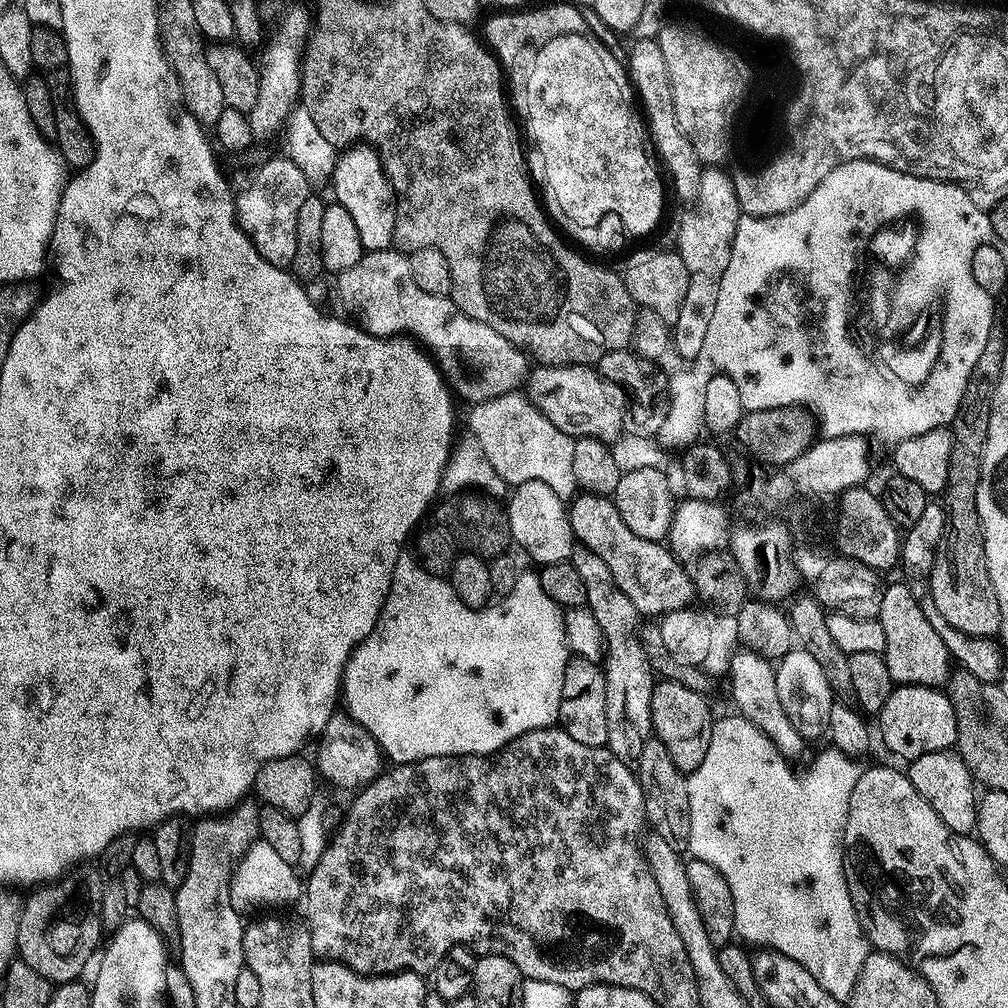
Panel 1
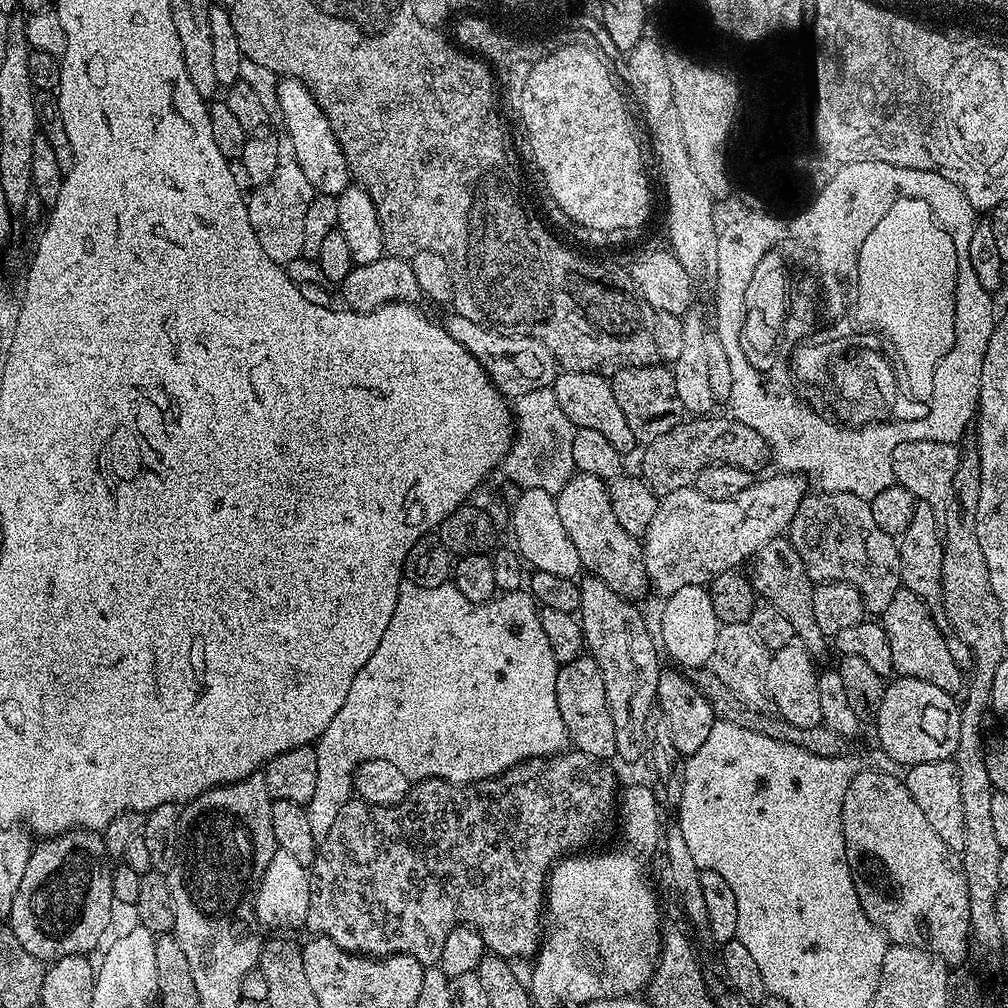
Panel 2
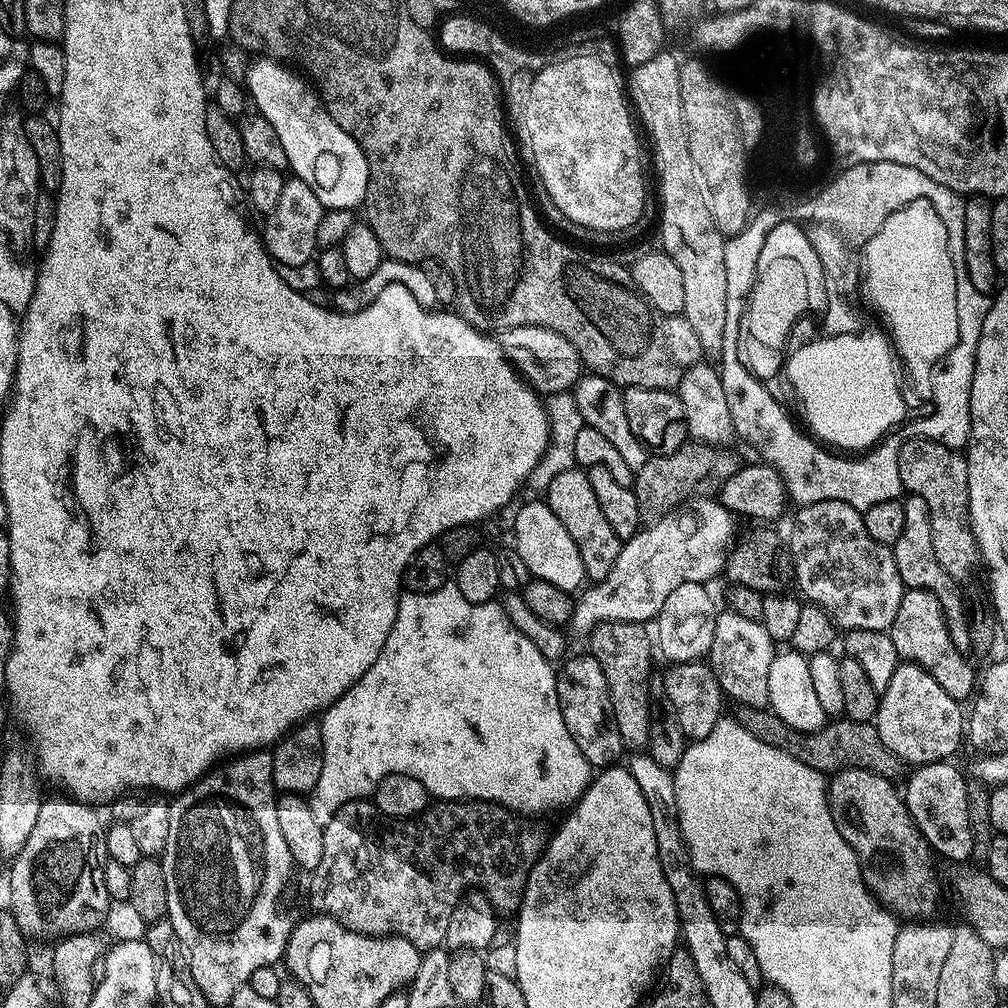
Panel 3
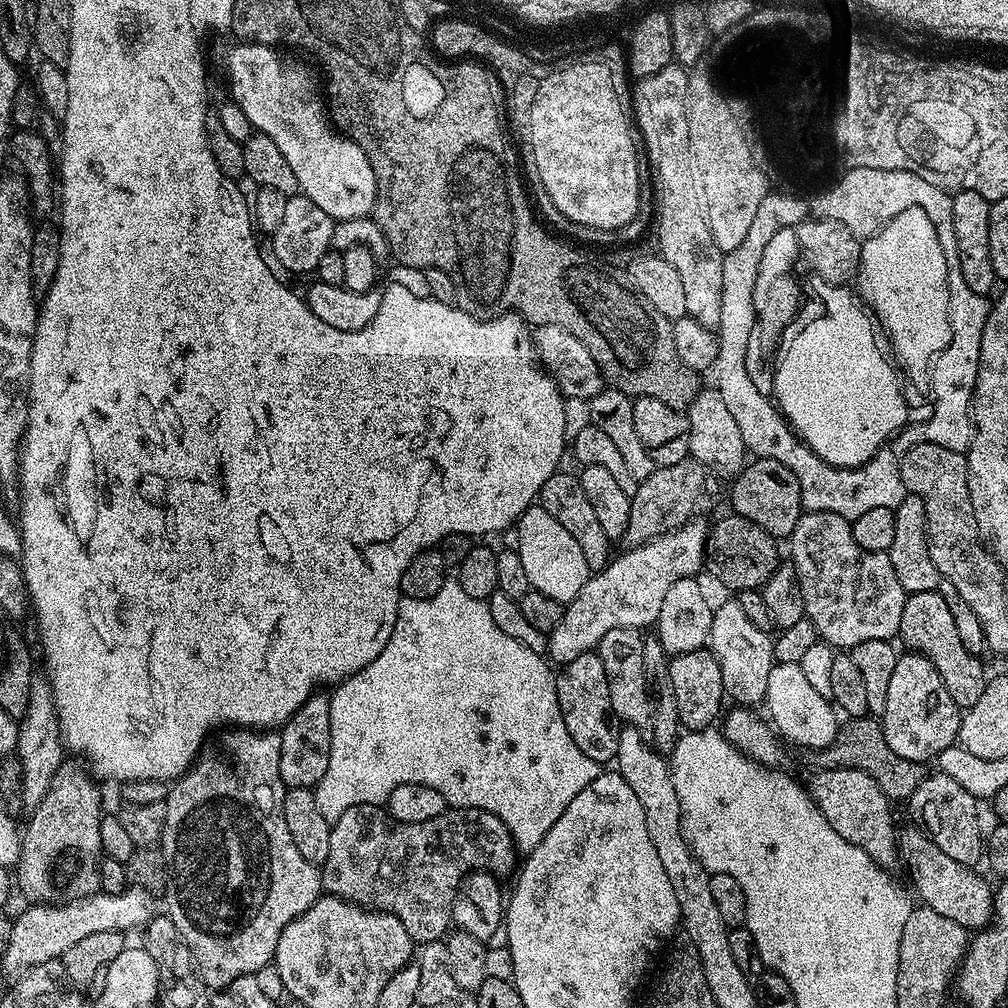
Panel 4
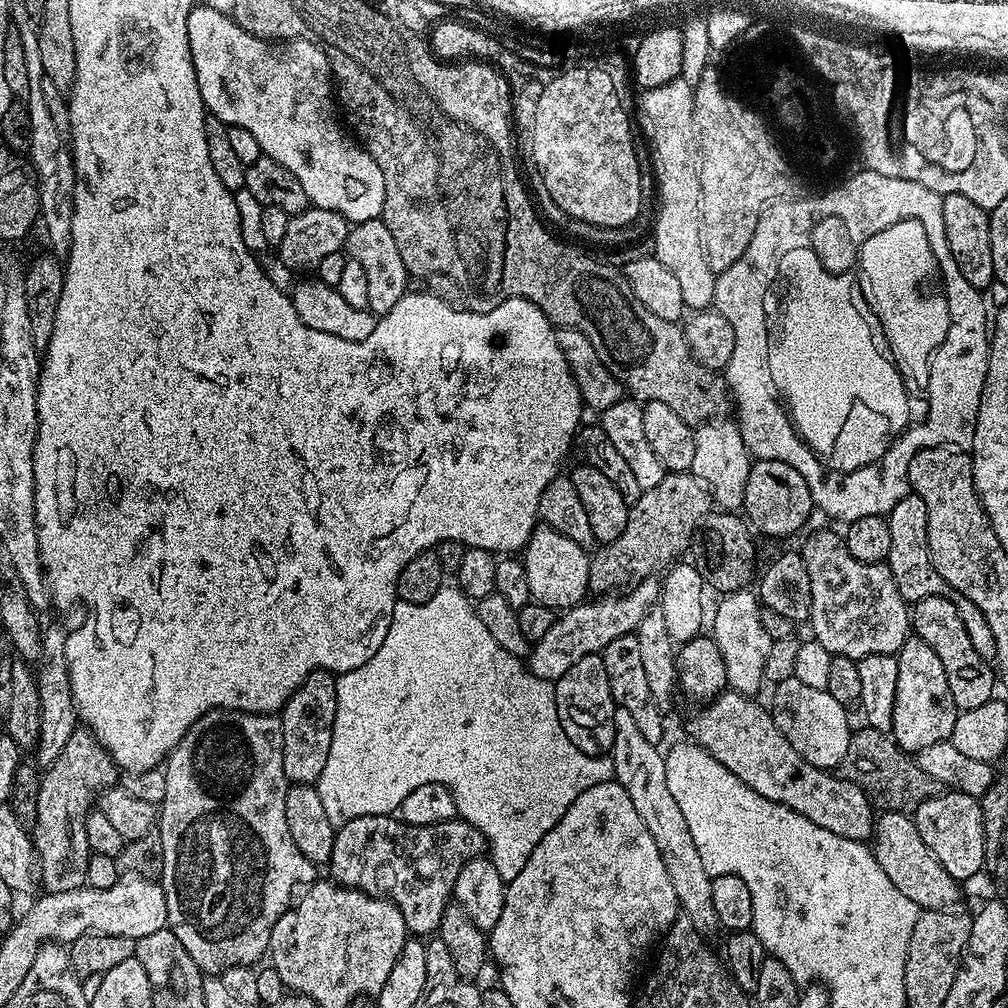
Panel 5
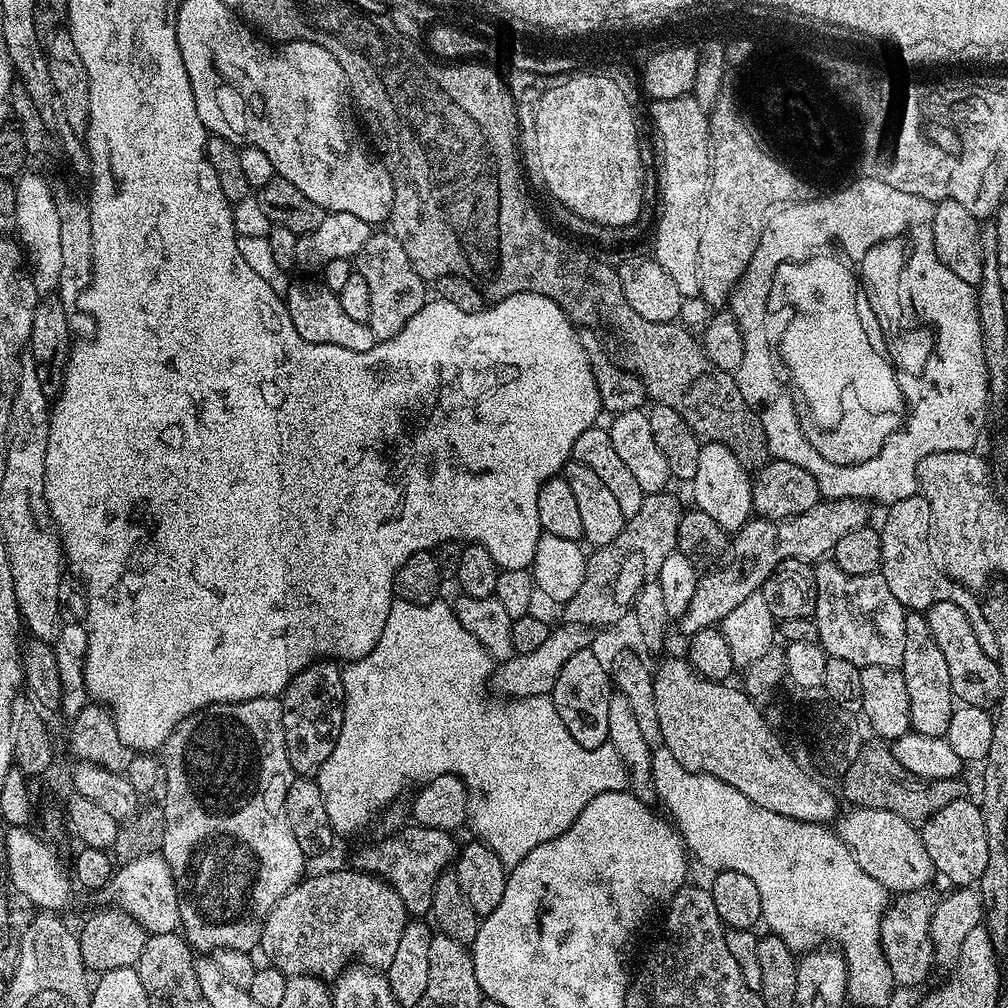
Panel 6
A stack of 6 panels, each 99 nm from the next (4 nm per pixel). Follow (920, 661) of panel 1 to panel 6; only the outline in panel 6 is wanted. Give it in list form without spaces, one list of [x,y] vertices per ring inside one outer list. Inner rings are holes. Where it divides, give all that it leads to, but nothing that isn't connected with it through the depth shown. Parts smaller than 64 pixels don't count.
[[[938,602],[926,609],[930,634],[934,634],[934,642],[938,642],[938,650],[946,657],[946,666],[950,666],[950,686],[953,697],[961,705],[973,708],[991,709],[1000,702],[1002,678],[999,663],[990,658],[978,646],[978,637],[974,634],[974,626],[970,626],[970,618],[962,614],[954,602]]]

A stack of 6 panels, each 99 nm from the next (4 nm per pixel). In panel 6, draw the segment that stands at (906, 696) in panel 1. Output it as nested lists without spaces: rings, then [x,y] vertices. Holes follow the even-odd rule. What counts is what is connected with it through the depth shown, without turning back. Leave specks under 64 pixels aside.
[[[909,611],[904,621],[906,622],[906,650],[902,650],[899,670],[906,678],[906,694],[910,694],[908,723],[911,731],[919,736],[944,736],[954,711],[950,666],[946,666],[946,657],[943,656],[942,650],[938,650],[938,642],[934,642],[934,634],[930,634],[928,618],[923,611]]]

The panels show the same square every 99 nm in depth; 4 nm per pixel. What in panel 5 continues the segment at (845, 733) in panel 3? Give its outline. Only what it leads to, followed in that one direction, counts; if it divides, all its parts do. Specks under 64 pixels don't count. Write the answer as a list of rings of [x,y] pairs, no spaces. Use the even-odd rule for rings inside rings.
[[[867,726],[853,731],[842,768],[851,779],[866,786],[869,797],[879,807],[881,804],[881,809],[889,812],[915,813],[918,805],[929,800],[938,788],[930,774],[926,774],[926,770],[922,770],[909,753],[898,747],[889,733]]]

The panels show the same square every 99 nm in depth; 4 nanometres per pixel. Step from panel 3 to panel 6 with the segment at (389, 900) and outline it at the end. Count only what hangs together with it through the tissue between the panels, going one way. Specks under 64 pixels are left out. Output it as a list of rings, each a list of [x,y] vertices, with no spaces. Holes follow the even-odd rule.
[[[411,826],[388,836],[380,845],[368,844],[352,856],[351,867],[367,872],[369,876],[379,876],[402,898],[409,917],[424,918],[432,911],[434,886],[438,878],[455,861],[458,855],[456,836],[446,830]]]

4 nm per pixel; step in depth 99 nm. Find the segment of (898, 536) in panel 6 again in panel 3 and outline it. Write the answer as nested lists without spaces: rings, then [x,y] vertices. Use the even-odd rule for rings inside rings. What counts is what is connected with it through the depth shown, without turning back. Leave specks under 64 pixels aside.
[[[911,494],[903,497],[902,503],[906,510],[906,523],[902,526],[902,535],[898,537],[898,542],[891,545],[892,553],[896,559],[898,566],[898,574],[902,578],[905,589],[909,588],[925,588],[930,594],[934,594],[934,598],[938,598],[938,606],[942,606],[942,614],[946,622],[946,630],[950,630],[950,642],[954,642],[954,650],[968,654],[972,652],[972,643],[970,642],[970,630],[968,629],[969,615],[964,612],[964,602],[960,598],[957,581],[950,578],[950,574],[946,574],[946,570],[942,570],[942,566],[938,566],[938,558],[934,558],[934,541],[931,540],[932,523],[930,522],[930,510],[926,506],[925,500],[913,496]]]

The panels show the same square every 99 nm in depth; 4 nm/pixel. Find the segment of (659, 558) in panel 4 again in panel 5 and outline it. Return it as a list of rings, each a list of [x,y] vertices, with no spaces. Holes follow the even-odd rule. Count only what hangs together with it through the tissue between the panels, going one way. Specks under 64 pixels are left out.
[[[656,578],[641,579],[640,585],[637,583],[628,590],[633,592],[625,591],[620,594],[625,596],[604,594],[599,598],[592,598],[596,600],[589,599],[577,604],[575,608],[567,609],[556,624],[550,626],[546,638],[535,641],[526,660],[532,675],[555,682],[562,674],[566,674],[566,670],[570,670],[570,666],[574,666],[574,662],[578,662],[578,658],[603,653],[604,647],[614,642],[614,638],[635,633],[648,609],[657,603],[660,594],[661,581],[652,579]]]

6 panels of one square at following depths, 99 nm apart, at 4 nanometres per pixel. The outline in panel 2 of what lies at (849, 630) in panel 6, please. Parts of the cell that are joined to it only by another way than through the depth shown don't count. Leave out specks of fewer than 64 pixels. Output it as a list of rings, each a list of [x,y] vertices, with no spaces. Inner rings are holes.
[[[820,492],[819,494],[805,495],[803,502],[798,506],[798,510],[794,514],[792,523],[786,529],[786,535],[791,540],[794,550],[798,550],[798,558],[802,558],[802,562],[806,566],[806,574],[813,582],[839,582],[841,584],[849,584],[854,586],[860,592],[861,598],[864,600],[865,609],[869,613],[876,612],[882,614],[886,610],[886,606],[890,606],[890,598],[894,598],[894,594],[900,589],[900,545],[897,537],[886,534],[886,530],[881,530],[874,522],[874,514],[872,513],[871,503],[865,497],[858,494],[846,494],[845,492]]]

